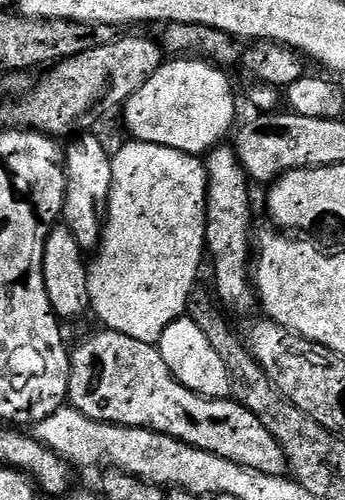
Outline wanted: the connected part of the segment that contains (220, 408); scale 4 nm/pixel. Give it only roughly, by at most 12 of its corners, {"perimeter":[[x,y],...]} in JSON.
{"perimeter":[[111,329],[73,346],[68,401],[261,473],[280,443],[233,399],[206,400],[157,344]]}

